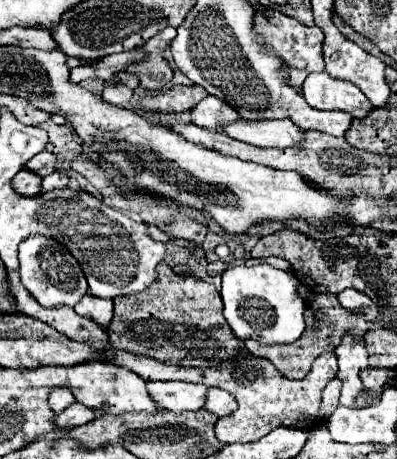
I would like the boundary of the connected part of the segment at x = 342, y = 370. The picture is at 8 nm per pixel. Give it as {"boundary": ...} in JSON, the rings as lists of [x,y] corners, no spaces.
{"boundary":[[[343,334],[343,342],[335,348],[335,356],[339,360],[337,376],[343,380],[343,390],[339,402],[355,408],[355,396],[361,392],[361,368],[369,368],[369,354],[365,340],[359,342],[353,334]]]}

